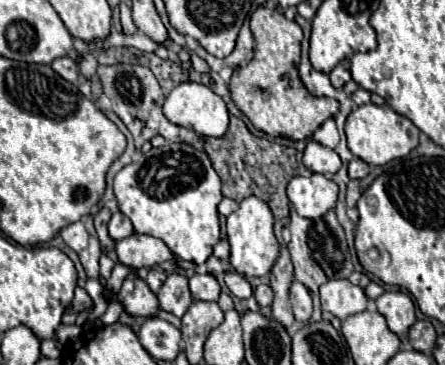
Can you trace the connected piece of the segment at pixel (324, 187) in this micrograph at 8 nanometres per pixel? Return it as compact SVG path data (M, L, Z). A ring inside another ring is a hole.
M319 173L311 177L293 177L287 187L287 197L301 217L317 219L335 205L337 185Z

